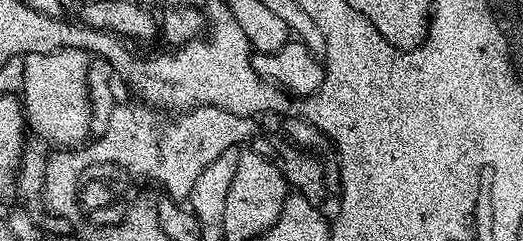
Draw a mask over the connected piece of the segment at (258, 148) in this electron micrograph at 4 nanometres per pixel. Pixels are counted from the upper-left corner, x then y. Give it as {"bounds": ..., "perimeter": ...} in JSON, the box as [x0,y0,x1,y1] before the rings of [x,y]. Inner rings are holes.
{"bounds":[186,94,346,210],"perimeter":[[[288,94],[287,108],[282,109],[266,108],[255,109],[253,112],[232,112],[231,109],[224,108],[222,104],[207,103],[207,100],[202,100],[196,101],[195,104],[190,104],[186,110],[200,112],[205,108],[212,108],[226,113],[227,116],[236,116],[238,121],[246,121],[247,126],[251,128],[251,135],[254,137],[253,151],[258,154],[260,161],[267,163],[267,165],[270,165],[270,168],[279,173],[279,178],[283,182],[284,206],[289,204],[293,198],[301,198],[307,204],[317,206],[320,210],[329,210],[330,208],[330,210],[337,210],[344,204],[344,189],[346,187],[343,180],[343,158],[337,151],[340,146],[338,141],[322,125],[317,124],[315,120],[311,120],[309,116],[304,115],[304,112],[295,111],[294,106],[308,102],[309,95],[307,94],[298,97]],[[295,120],[299,120],[299,124],[307,124],[307,128],[315,128],[315,132],[319,132],[319,136],[323,136],[323,140],[327,140],[327,148],[307,148],[307,144],[299,144],[299,140],[295,140],[295,136],[291,136],[291,132],[287,132],[287,124],[295,124]],[[287,154],[299,154],[299,156],[311,160],[315,164],[315,168],[319,168],[319,172],[321,172],[321,186],[323,186],[321,202],[311,202],[309,196],[303,192],[303,188],[289,178],[289,174],[287,174]],[[327,156],[331,156],[331,164],[335,164],[335,188],[331,188],[331,172],[327,172]]]}

